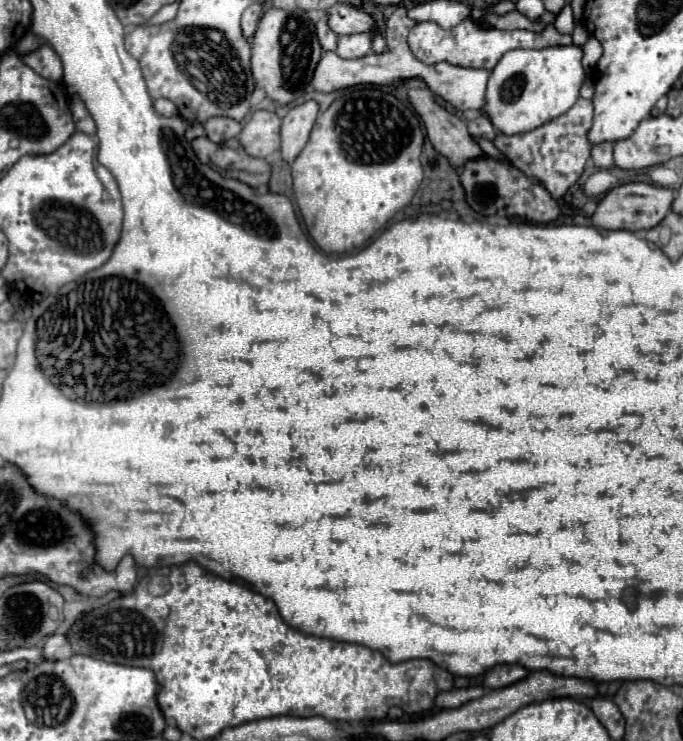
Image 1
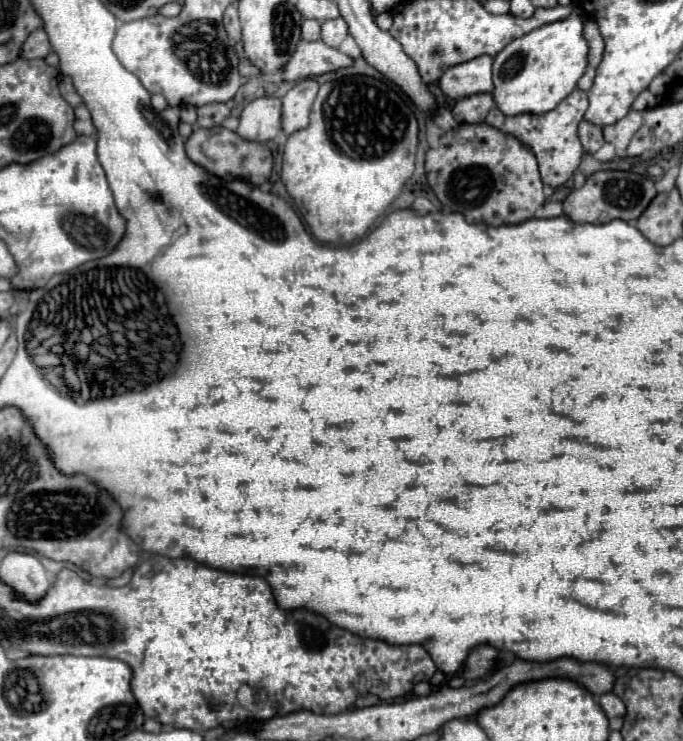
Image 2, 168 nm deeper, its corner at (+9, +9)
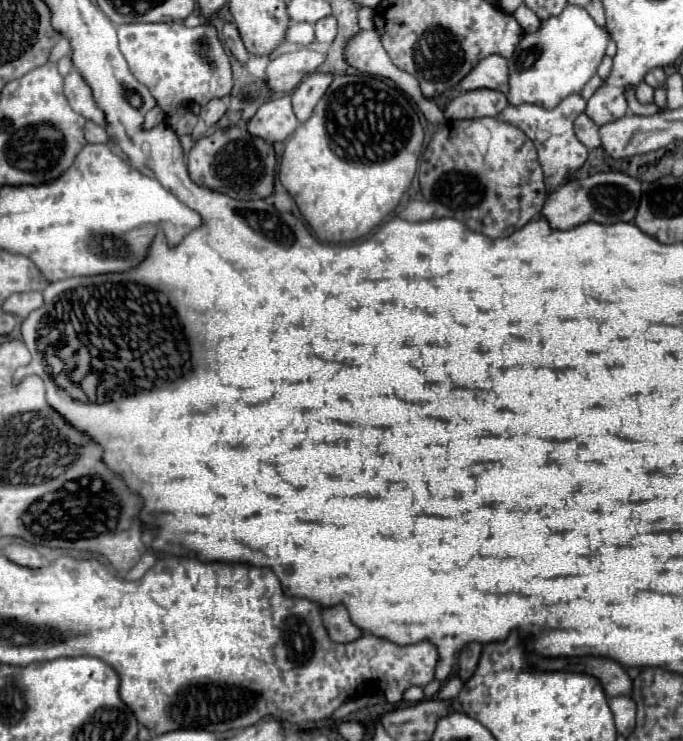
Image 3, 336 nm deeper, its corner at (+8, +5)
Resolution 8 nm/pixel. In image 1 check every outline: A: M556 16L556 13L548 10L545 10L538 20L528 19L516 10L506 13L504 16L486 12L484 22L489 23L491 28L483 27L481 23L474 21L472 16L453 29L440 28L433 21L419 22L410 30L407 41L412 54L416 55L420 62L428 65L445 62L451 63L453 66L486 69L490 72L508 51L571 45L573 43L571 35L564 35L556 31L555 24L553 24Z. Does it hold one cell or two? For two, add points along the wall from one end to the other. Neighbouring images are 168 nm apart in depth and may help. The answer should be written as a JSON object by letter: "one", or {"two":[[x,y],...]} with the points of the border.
{"A":{"two":[[552,24],[547,23],[539,31],[491,28]]}}

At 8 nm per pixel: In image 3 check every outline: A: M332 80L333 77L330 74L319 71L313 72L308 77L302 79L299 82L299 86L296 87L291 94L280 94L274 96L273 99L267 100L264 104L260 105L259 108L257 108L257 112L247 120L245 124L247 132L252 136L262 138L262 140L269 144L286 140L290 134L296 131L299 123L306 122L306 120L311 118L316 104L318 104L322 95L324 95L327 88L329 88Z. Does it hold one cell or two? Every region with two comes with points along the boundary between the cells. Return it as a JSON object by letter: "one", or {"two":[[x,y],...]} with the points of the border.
{"A":{"two":[[290,94],[291,109],[299,122]]}}

